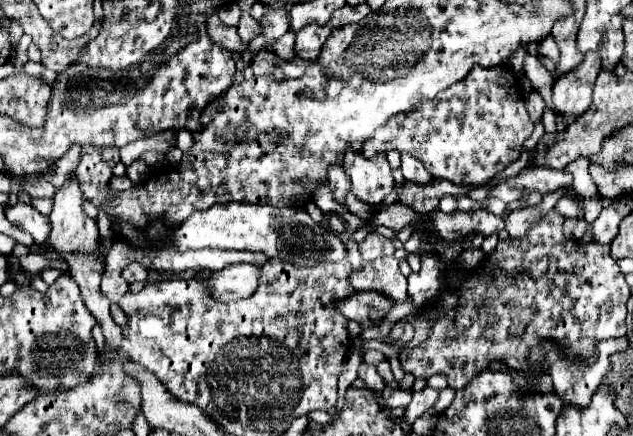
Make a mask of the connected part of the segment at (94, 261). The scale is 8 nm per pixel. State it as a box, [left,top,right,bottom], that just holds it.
[65,253,123,345]

